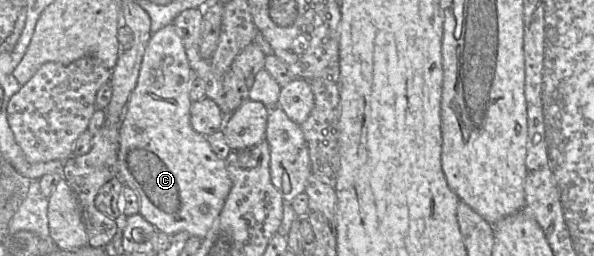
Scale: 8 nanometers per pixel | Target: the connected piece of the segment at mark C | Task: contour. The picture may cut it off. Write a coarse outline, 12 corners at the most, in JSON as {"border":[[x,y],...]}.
{"border":[[177,28],[153,33],[118,177],[169,236],[203,239],[232,188],[191,126]]}

